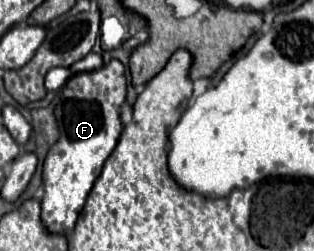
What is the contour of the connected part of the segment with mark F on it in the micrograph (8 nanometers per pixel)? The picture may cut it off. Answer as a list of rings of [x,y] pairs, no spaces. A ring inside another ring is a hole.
[[[110,60],[106,66],[98,70],[80,72],[68,78],[62,86],[60,106],[56,108],[56,118],[60,126],[58,142],[48,150],[42,168],[42,184],[44,184],[44,198],[42,206],[42,224],[50,234],[68,234],[78,214],[100,176],[100,170],[114,150],[120,132],[120,106],[126,98],[126,76],[124,66],[118,60]]]

